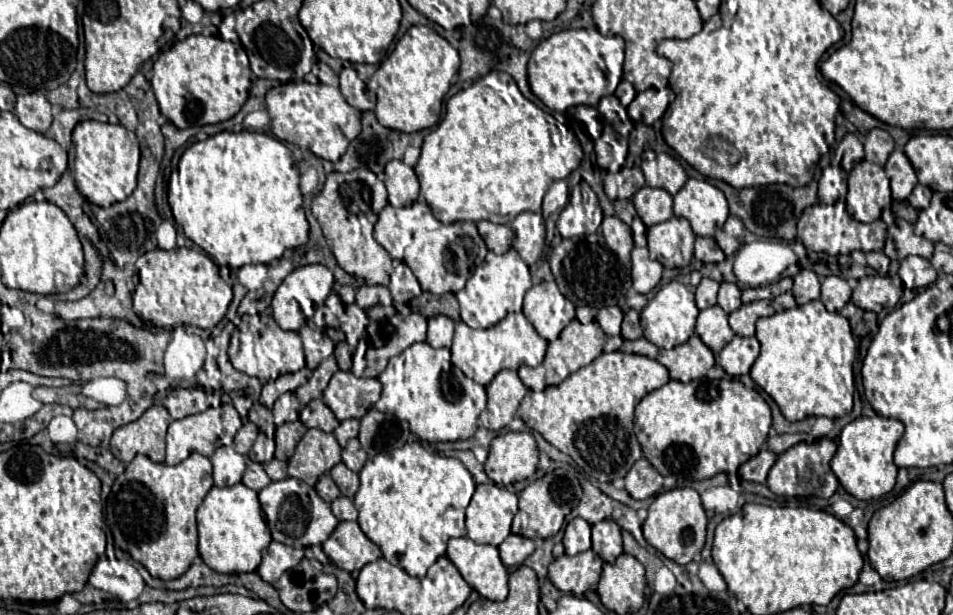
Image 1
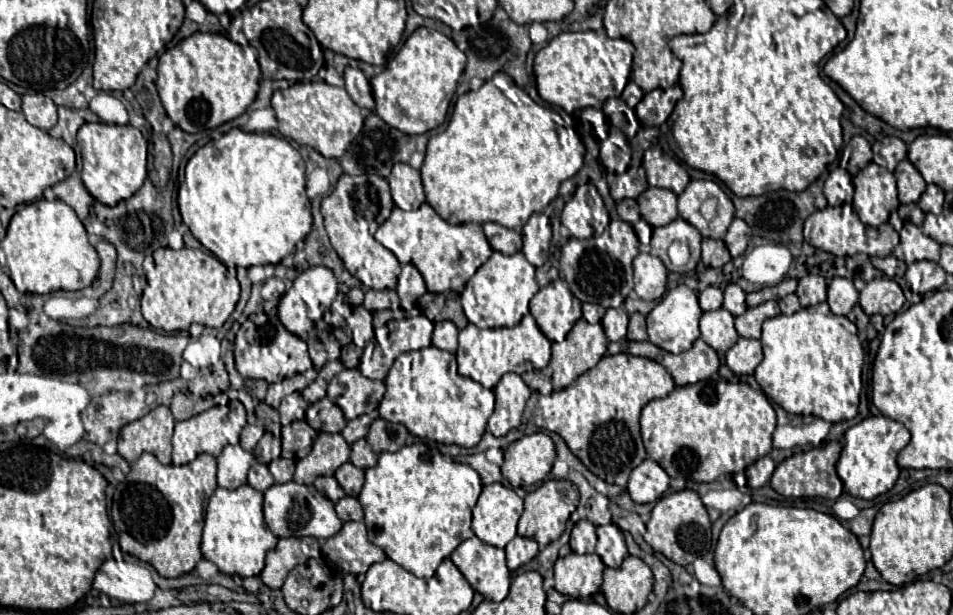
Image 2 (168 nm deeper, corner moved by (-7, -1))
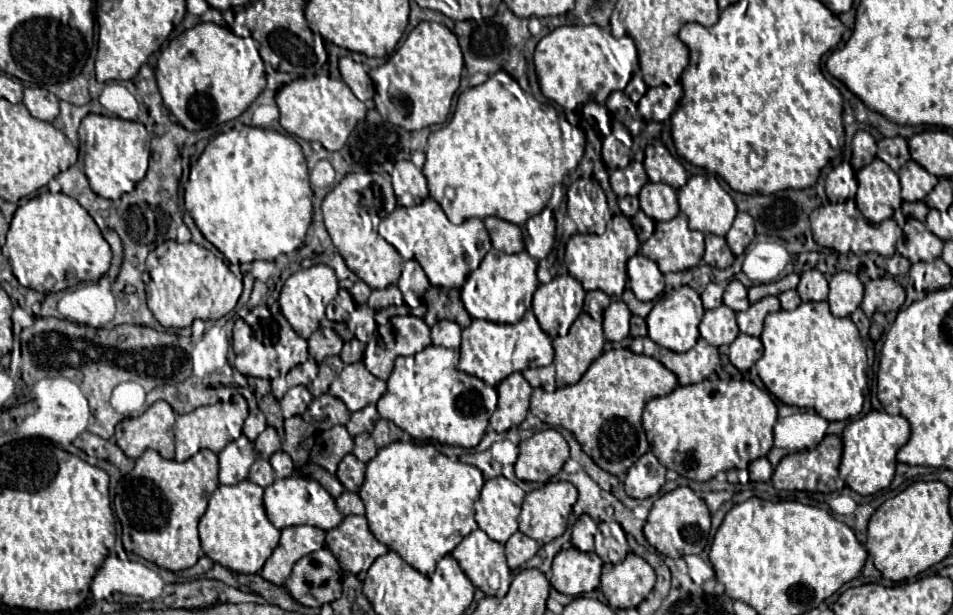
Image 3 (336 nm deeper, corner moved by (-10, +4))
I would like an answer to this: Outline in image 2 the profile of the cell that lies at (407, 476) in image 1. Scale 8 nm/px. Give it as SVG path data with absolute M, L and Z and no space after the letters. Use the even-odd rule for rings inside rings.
M411 444L401 448L399 452L381 454L379 462L373 468L365 470L365 484L359 494L369 540L379 546L387 554L387 558L391 558L411 574L419 578L431 578L437 566L445 558L449 558L463 540L473 536L471 510L481 494L481 488L481 478L471 466L439 454L437 448Z

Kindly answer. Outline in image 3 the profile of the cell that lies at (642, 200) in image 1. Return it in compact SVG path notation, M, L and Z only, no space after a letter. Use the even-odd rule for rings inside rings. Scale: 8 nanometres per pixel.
M646 183L640 191L640 207L654 221L670 221L680 211L676 191L666 183Z

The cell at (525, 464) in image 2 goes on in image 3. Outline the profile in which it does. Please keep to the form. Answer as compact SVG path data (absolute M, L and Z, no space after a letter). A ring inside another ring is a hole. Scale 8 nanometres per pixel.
M546 429L534 433L530 439L520 443L520 457L514 465L516 477L522 481L546 483L562 469L568 457L570 447L558 431Z

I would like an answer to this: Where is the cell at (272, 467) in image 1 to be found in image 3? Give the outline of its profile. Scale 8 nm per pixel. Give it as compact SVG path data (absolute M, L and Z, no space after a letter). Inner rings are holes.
M284 451L274 453L274 455L272 455L272 459L270 459L270 465L274 467L274 473L276 473L276 477L278 477L278 479L290 477L290 475L294 473L294 463L292 463L290 455L288 455L288 453L284 453Z

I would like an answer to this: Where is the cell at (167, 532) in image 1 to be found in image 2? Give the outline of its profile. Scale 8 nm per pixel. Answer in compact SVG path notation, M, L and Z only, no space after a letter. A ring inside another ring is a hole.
M143 454L131 464L131 472L119 486L111 508L111 520L123 552L149 562L163 578L177 578L195 568L201 556L201 532L205 500L217 488L217 462L211 454L199 454L183 466L163 466L153 454Z

